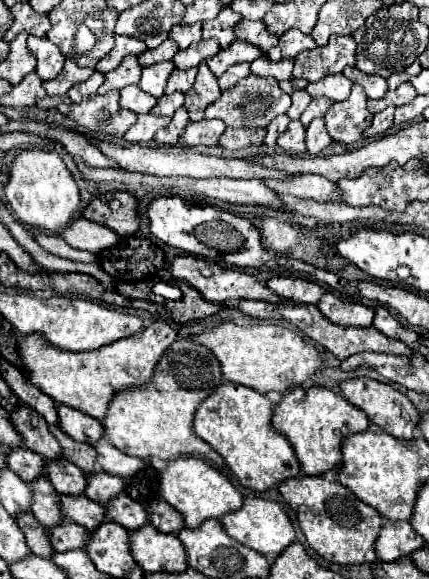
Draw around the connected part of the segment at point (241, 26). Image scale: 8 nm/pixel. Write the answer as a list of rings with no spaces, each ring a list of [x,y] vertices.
[[[241,20],[237,26],[235,26],[235,38],[237,40],[245,40],[257,48],[261,48],[263,54],[269,52],[269,48],[277,46],[277,36],[269,34],[265,24],[261,20],[253,22],[253,20]]]

